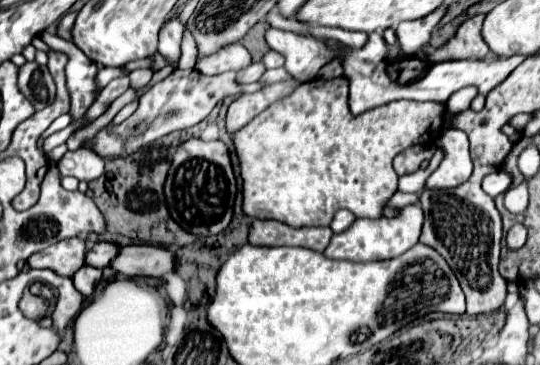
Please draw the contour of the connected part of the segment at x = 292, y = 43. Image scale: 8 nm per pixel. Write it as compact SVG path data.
M269 29L265 39L273 51L285 57L285 69L299 83L315 79L317 71L333 59L331 51L323 43L291 31Z

